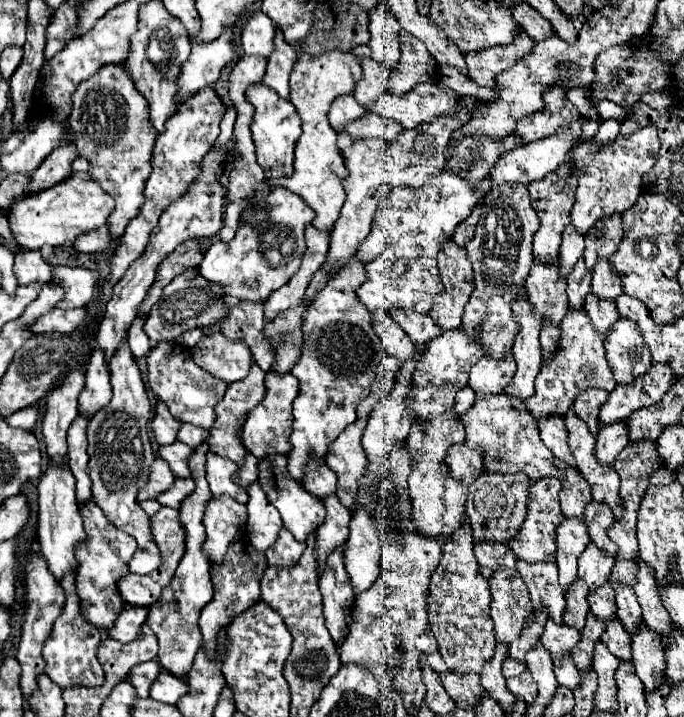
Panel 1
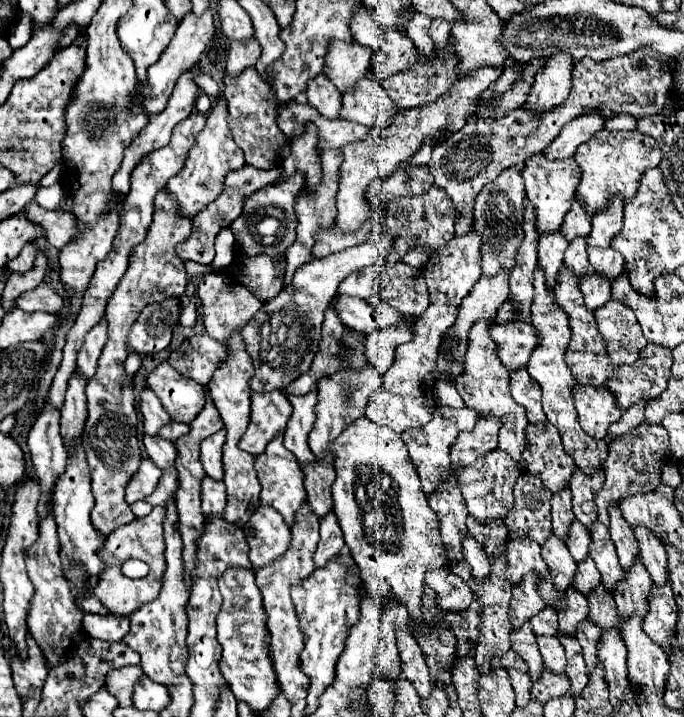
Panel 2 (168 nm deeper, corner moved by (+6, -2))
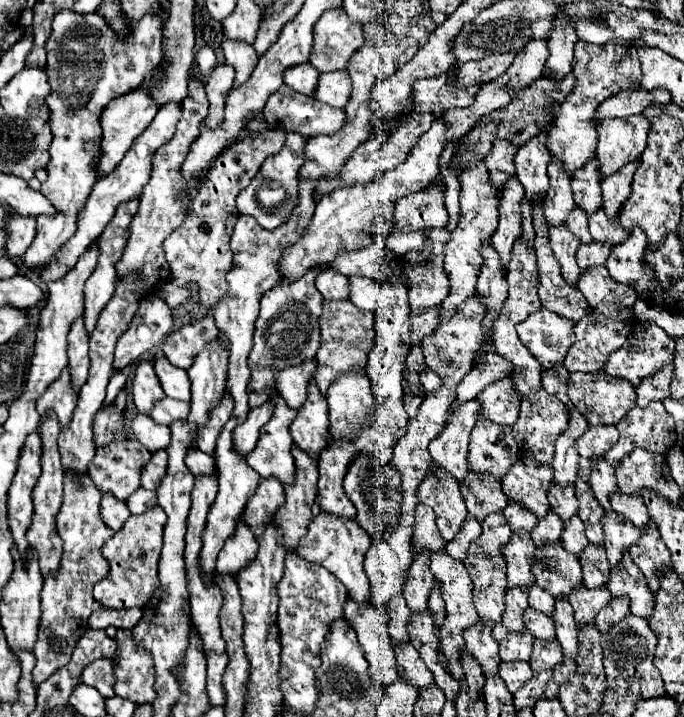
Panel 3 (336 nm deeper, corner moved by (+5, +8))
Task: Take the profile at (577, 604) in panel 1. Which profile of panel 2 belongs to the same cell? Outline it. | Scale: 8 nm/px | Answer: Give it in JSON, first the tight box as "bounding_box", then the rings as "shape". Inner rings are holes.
{"bounding_box":[539,535,577,605],"shape":[[[551,535],[541,545],[541,555],[549,567],[549,575],[539,581],[539,593],[543,595],[545,603],[551,605],[551,599],[563,597],[563,591],[573,583],[577,563],[571,559],[571,553],[567,551],[567,545],[563,539]]]}

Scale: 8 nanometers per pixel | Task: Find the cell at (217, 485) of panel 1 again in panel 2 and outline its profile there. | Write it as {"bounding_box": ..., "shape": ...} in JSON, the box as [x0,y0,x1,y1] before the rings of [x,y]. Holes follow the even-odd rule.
{"bounding_box":[199,429,227,479],"shape":[[[221,429],[215,435],[203,439],[201,443],[201,457],[199,461],[203,463],[203,469],[207,475],[211,475],[213,479],[223,479],[223,463],[221,463],[221,449],[225,443],[225,435],[227,431]]]}

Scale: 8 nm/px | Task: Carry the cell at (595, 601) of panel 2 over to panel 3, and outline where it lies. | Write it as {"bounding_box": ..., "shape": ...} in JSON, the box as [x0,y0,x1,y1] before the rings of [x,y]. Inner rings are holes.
{"bounding_box":[580,545,610,589],"shape":[[[588,545],[580,555],[580,565],[582,565],[586,589],[606,589],[610,577],[610,565],[604,547]]]}

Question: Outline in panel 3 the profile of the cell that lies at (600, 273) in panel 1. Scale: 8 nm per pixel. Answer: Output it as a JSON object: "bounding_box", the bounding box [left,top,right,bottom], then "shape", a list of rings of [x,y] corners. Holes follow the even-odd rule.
{"bounding_box":[590,209,628,247],"shape":[[[598,209],[598,213],[590,217],[590,235],[594,241],[604,241],[610,243],[612,247],[628,239],[628,233],[620,227],[618,219],[608,219],[604,209]]]}

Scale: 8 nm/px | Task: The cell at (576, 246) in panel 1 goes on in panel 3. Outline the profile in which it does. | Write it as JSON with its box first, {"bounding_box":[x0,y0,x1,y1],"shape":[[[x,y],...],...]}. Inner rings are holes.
{"bounding_box":[572,161,602,213],"shape":[[[590,161],[588,165],[580,167],[572,175],[572,191],[574,191],[574,201],[576,207],[582,209],[584,213],[596,213],[602,205],[602,191],[600,191],[600,173],[598,173],[598,163]]]}

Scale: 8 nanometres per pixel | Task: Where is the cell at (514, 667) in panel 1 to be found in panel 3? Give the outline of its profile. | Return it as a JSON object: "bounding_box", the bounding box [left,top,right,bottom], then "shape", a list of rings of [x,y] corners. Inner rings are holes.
{"bounding_box":[492,625,534,661],"shape":[[[496,625],[492,629],[498,645],[500,645],[500,659],[502,661],[530,661],[532,653],[532,643],[534,637],[532,633],[512,633],[504,629],[504,625]]]}

